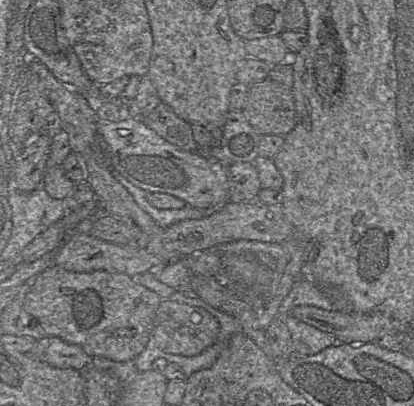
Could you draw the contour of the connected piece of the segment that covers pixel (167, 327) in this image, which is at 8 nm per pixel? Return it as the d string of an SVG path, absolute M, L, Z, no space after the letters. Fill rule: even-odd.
M162 300L154 320L152 337L161 351L167 354L192 357L212 346L219 331L218 320L205 309L176 301Z

